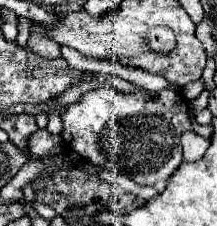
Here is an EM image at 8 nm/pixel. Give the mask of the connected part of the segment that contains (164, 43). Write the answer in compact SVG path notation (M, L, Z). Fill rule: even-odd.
M155 27L155 29L149 29L145 33L145 41L149 45L149 49L153 53L159 53L159 55L169 55L175 47L175 37L169 29L165 27Z

